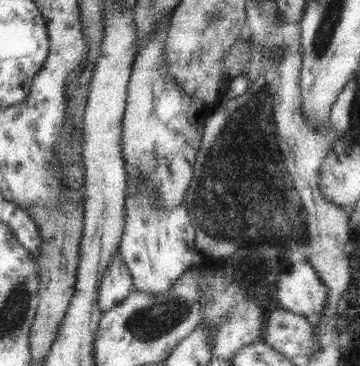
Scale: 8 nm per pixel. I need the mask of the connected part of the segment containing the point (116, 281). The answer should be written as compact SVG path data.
M117 252L117 255L110 261L104 277L101 279L97 298L100 312L104 313L118 306L133 289L134 282L130 271L128 271L128 266L126 266L119 252Z

